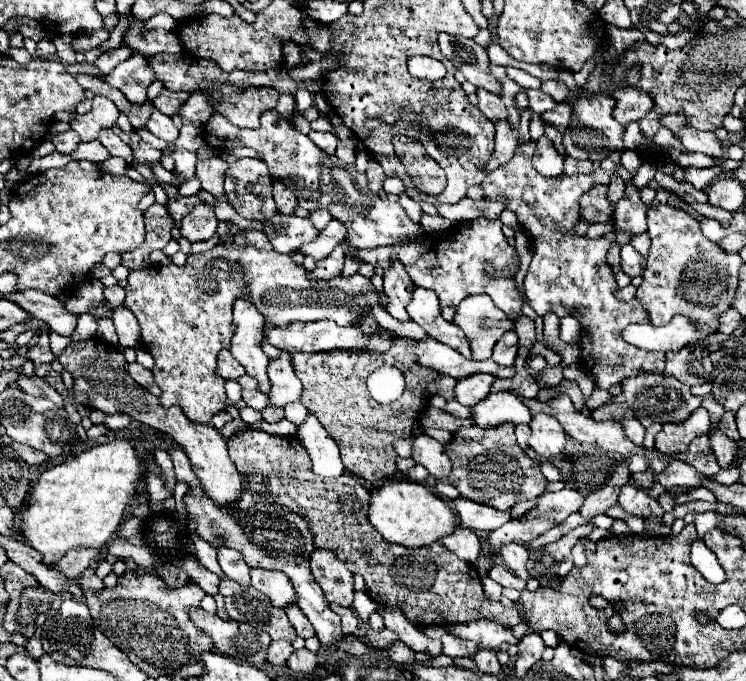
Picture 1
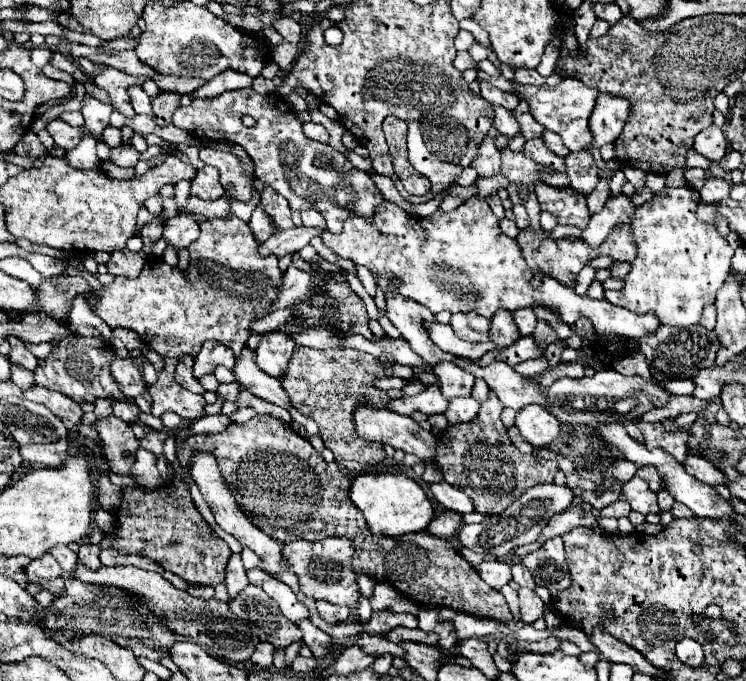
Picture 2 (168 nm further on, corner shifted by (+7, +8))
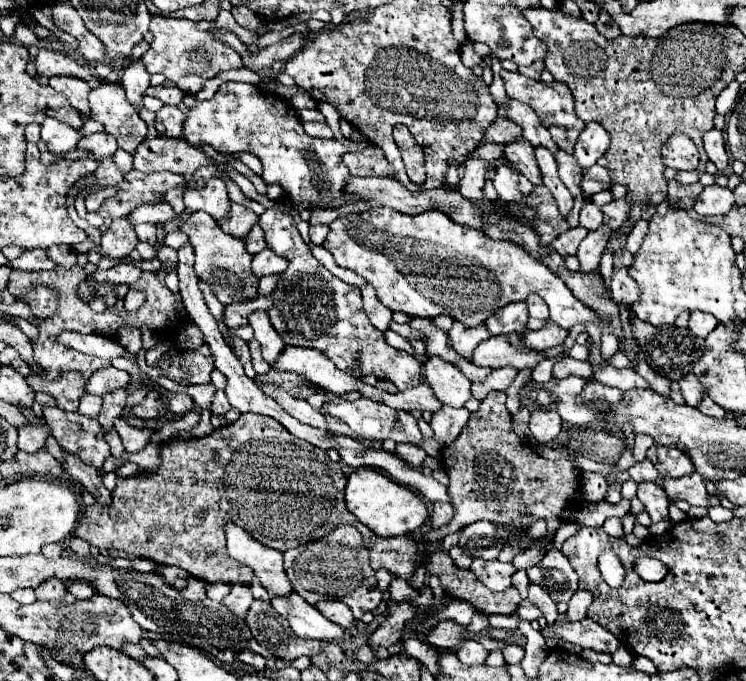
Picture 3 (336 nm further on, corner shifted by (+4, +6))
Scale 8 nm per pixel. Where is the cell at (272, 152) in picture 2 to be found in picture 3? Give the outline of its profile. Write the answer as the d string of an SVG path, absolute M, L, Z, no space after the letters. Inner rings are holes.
M239 82L221 84L211 100L197 102L189 110L183 138L195 148L209 144L221 154L243 150L255 154L263 164L265 184L281 184L281 188L297 202L309 200L313 204L327 204L345 198L343 188L349 180L349 170L341 160L341 146L345 144L335 138L323 140L307 136L293 106L261 86Z

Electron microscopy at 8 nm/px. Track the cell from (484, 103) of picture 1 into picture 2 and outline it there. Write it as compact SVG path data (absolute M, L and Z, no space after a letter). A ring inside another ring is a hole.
M492 106L492 108L494 108L494 112L496 112L494 126L498 128L498 132L504 134L504 136L508 136L508 138L516 136L518 130L520 130L520 126L518 126L516 118L512 116L512 112L506 110L506 108L502 108L502 106Z

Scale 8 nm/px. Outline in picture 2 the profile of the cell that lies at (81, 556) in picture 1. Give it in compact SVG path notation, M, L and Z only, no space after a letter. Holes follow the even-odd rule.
M48 552L36 560L32 560L26 568L26 574L28 574L28 580L30 582L38 582L38 580L54 580L62 574L62 568L58 564L58 560Z

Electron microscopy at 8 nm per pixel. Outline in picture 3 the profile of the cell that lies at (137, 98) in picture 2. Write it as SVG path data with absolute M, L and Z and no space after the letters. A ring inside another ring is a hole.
M133 60L121 74L121 86L125 88L125 96L133 106L139 106L143 100L143 92L149 88L149 72L145 70L141 60Z

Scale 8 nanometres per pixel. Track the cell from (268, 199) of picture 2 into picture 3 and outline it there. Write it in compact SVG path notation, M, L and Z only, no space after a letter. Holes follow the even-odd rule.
M277 204L275 208L265 210L265 214L259 218L259 224L265 232L267 246L289 262L289 268L281 272L277 288L271 294L273 306L267 310L271 324L275 330L279 330L283 342L291 346L315 348L331 358L339 370L357 378L373 374L379 380L393 382L399 390L417 386L421 380L419 360L407 352L391 348L385 342L385 334L369 322L363 310L361 290L335 278L319 264L295 228L289 206Z

